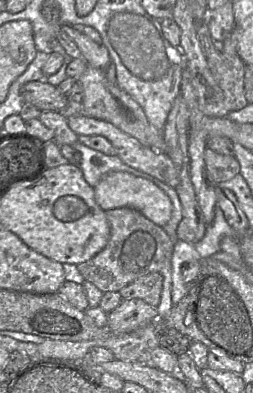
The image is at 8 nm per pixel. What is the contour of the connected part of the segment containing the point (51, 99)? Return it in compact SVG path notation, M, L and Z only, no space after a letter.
M46 79L25 84L21 88L21 97L23 102L35 106L41 112L61 111L70 104L68 97Z

